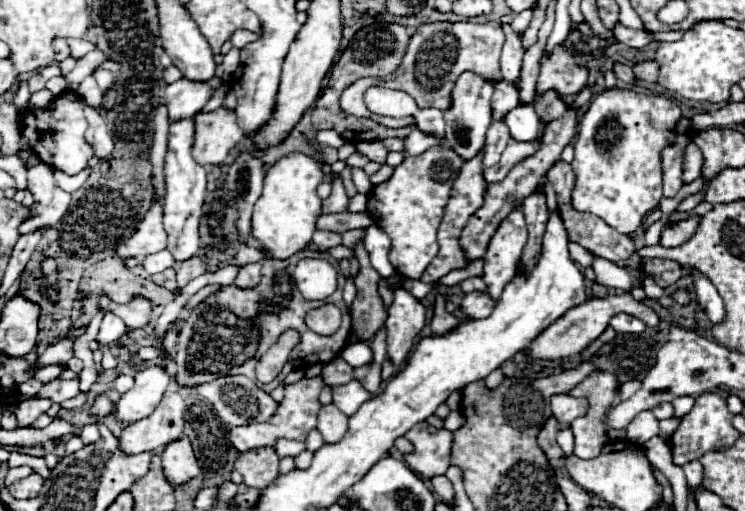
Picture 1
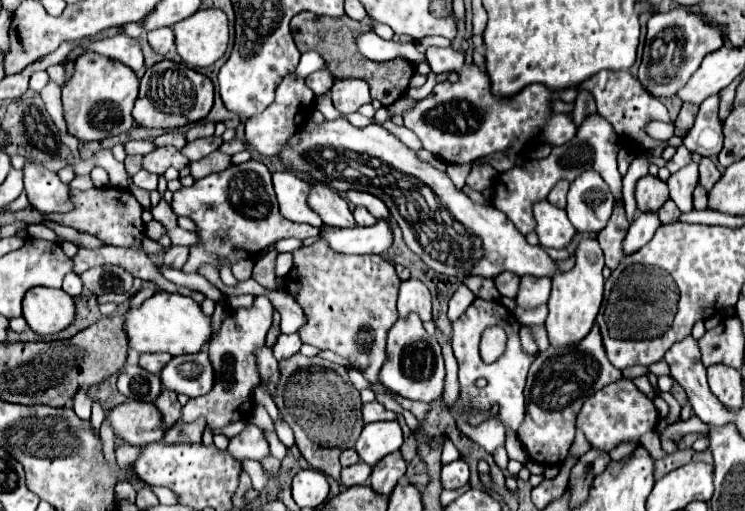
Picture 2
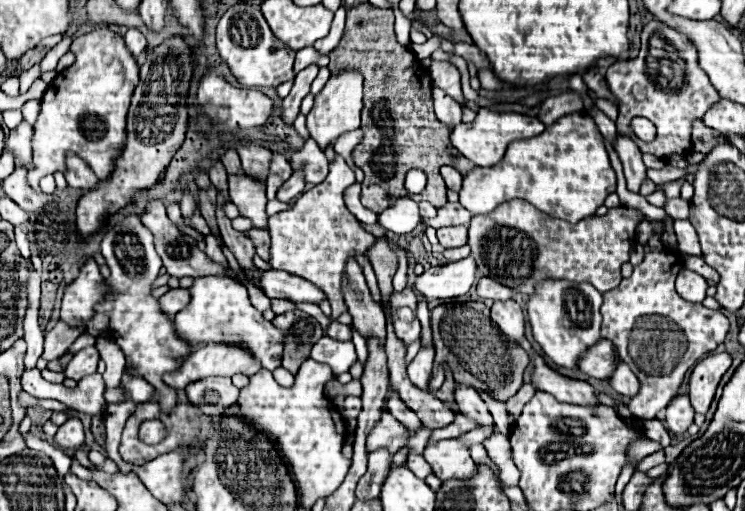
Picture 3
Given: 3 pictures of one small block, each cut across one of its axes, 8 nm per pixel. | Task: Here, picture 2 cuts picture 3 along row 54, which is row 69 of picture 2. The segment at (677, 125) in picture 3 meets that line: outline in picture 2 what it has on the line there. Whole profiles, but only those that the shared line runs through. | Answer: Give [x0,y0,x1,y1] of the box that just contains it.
[638,6,724,98]

